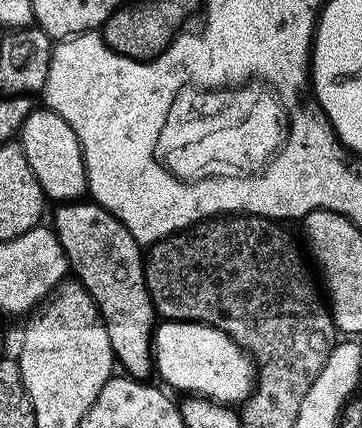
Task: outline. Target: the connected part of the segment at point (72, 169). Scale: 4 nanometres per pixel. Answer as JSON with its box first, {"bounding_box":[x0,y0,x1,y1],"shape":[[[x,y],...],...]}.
{"bounding_box":[20,106,87,202],"shape":[[[45,106],[35,108],[22,123],[20,143],[28,158],[28,166],[32,166],[32,174],[36,174],[36,182],[40,182],[42,195],[47,201],[73,202],[87,195],[86,159],[82,147],[72,126],[68,126],[60,114]]]}

